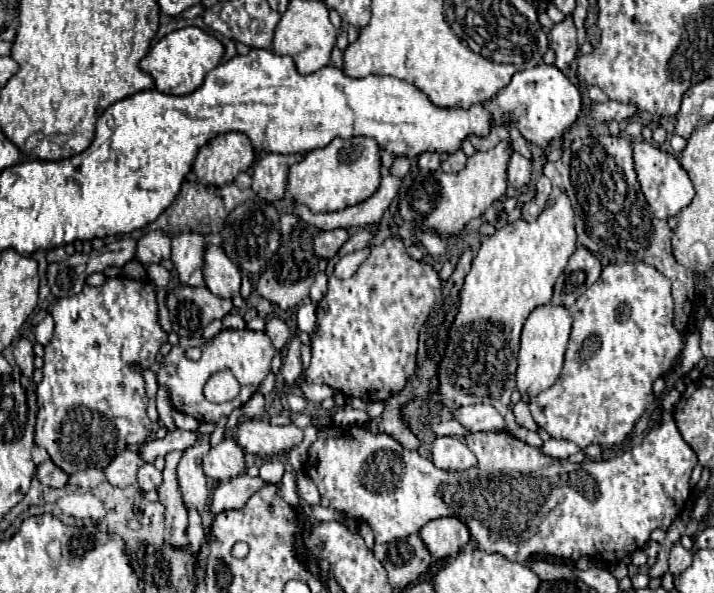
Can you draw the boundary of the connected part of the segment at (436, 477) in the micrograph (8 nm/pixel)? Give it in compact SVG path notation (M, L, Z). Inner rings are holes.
M667 421L661 423L659 427L653 427L645 433L643 441L639 445L633 445L629 451L623 451L621 455L609 459L609 461L583 461L583 463L569 463L569 461L559 461L553 459L549 455L545 455L541 449L531 447L527 443L523 443L521 439L513 437L507 431L495 431L495 433L469 433L466 444L473 451L477 458L477 465L465 471L443 471L437 469L433 465L431 459L421 457L417 451L407 451L401 443L397 443L393 437L385 435L385 433L371 433L369 429L363 427L325 427L319 431L319 439L311 445L309 449L309 459L305 463L305 473L313 479L313 483L317 485L321 497L327 497L331 501L331 507L341 511L347 519L357 519L363 521L371 527L373 535L375 535L375 543L389 543L395 539L403 539L407 535L417 533L425 523L429 523L431 519L439 519L439 517L451 517L455 515L457 519L463 519L463 523L467 523L467 529L471 533L471 539L477 541L481 551L487 553L501 553L503 557L511 559L511 561L527 561L531 555L553 555L553 557L563 557L563 559L571 559L577 561L581 557L595 557L599 561L607 561L607 563L617 563L625 557L629 557L633 551L637 549L645 549L647 541L649 541L649 533L653 529L663 529L667 531L669 525L673 523L673 519L681 513L685 501L689 499L691 493L691 485L689 485L689 477L693 467L697 465L697 455L693 453L693 449L683 441L675 421Z

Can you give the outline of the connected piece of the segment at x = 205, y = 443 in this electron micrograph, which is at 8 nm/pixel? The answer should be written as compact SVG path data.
M201 439L199 443L191 445L183 451L183 457L177 467L177 481L183 495L183 503L187 509L203 511L209 499L209 489L205 481L205 473L201 469L201 459L209 451L209 439Z

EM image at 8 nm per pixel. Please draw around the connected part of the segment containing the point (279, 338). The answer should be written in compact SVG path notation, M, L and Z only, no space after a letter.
M273 317L273 319L267 321L265 333L269 335L271 343L273 343L277 349L283 349L283 347L289 343L289 327L287 327L285 321L281 321L281 319L277 319L277 317Z

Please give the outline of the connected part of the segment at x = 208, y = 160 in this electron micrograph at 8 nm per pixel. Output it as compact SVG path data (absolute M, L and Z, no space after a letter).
M223 133L199 149L193 171L203 185L221 187L231 183L255 161L251 141L243 133Z

